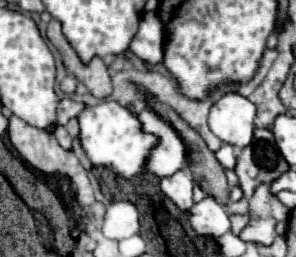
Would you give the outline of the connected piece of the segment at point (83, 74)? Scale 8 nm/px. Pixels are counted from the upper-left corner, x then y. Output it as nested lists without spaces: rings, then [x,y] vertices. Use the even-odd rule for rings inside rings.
[[[51,20],[49,22],[47,38],[51,40],[51,44],[63,56],[63,64],[65,64],[67,72],[73,74],[79,82],[83,82],[95,98],[111,96],[111,76],[109,76],[107,64],[99,56],[95,56],[89,64],[85,64],[77,56],[77,52],[71,48],[71,44],[65,40],[65,36],[61,32],[61,22],[59,20]]]

